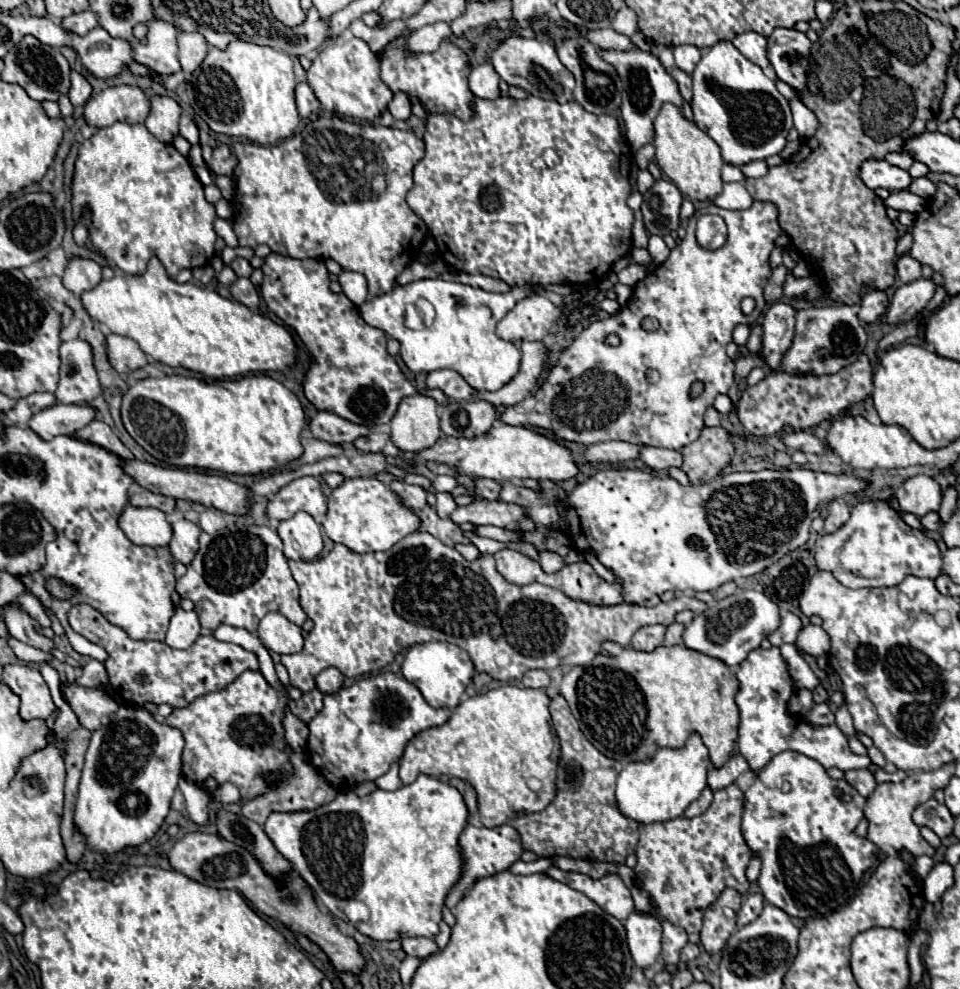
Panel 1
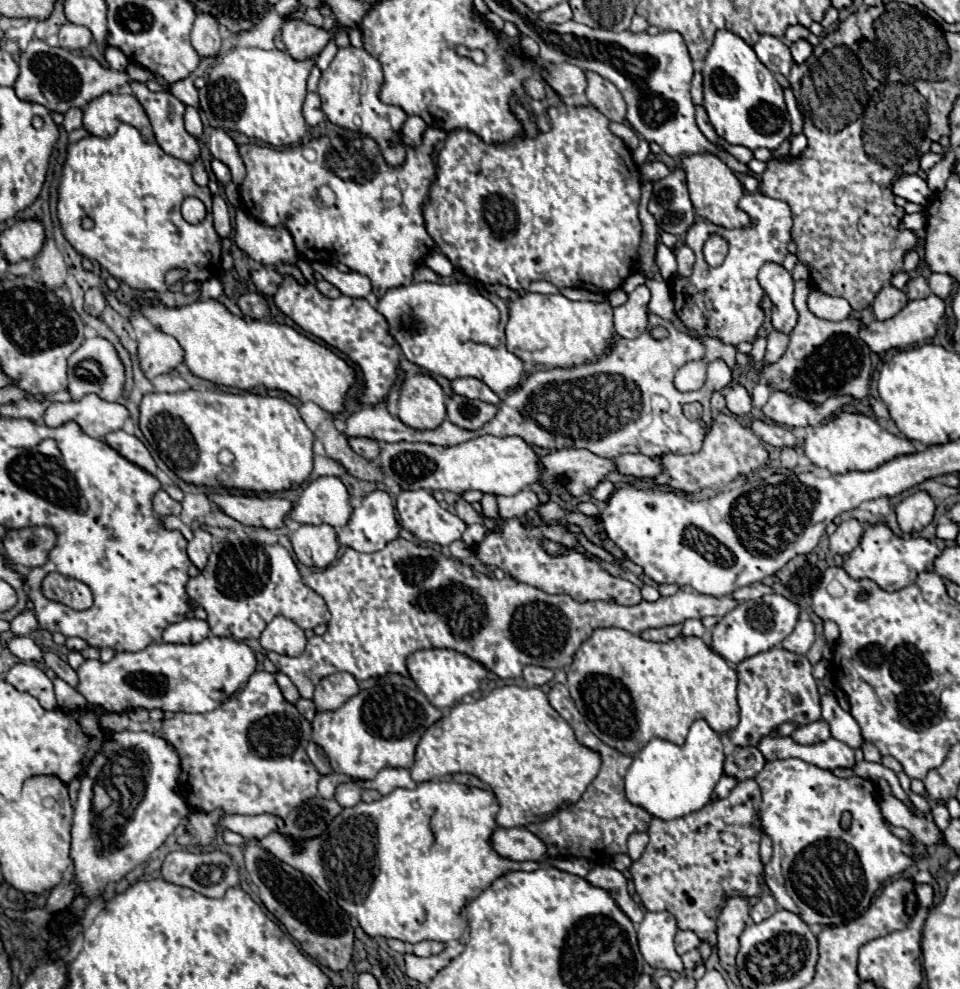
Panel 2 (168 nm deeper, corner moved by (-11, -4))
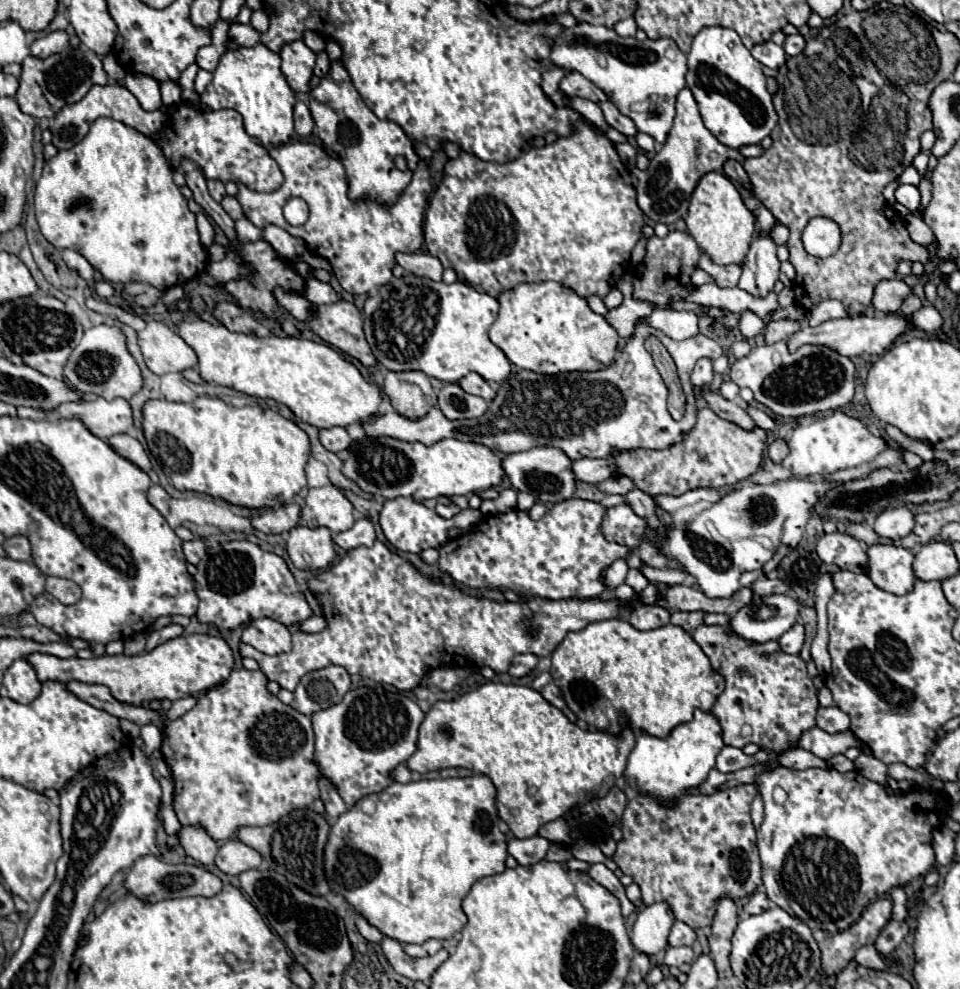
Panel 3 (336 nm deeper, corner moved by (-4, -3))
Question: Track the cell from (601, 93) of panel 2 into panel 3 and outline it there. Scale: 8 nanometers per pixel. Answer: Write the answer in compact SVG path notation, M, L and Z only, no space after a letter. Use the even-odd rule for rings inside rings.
M601 101L599 107L603 109L605 119L607 119L607 123L609 123L613 129L617 129L619 133L623 133L623 135L627 135L627 137L635 137L635 135L637 135L635 123L633 123L629 117L621 115L619 109L617 109L611 101Z

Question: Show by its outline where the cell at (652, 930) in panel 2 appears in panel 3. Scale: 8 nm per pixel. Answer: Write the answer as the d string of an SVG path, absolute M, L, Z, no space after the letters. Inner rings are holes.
M653 903L645 907L633 925L631 943L639 953L657 955L667 949L667 937L675 917L667 903Z

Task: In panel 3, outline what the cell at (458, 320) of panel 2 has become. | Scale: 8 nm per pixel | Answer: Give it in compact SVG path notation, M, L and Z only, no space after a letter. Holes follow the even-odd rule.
M413 273L391 279L391 283L369 297L363 307L367 341L383 367L389 371L417 369L447 383L457 383L471 371L489 383L501 383L509 377L509 359L487 335L497 313L499 303L487 293L479 293L461 281L445 285L443 281L435 283Z

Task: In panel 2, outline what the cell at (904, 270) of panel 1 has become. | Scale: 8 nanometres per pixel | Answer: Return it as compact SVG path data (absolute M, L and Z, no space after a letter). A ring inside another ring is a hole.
M914 276L908 286L906 286L906 292L908 292L908 298L910 300L918 300L918 298L924 298L924 296L930 296L930 286L928 282L922 278L922 276Z

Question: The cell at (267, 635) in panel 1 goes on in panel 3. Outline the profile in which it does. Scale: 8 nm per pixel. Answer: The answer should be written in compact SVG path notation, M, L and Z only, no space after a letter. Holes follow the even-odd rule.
M269 617L249 621L243 627L241 641L253 645L257 651L267 655L281 655L293 649L291 631L283 623Z

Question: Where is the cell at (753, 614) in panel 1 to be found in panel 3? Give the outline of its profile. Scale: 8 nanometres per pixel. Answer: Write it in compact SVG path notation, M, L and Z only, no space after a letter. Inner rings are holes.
M767 595L751 601L731 615L727 631L753 641L767 643L779 639L795 623L799 615L799 603L789 595Z

